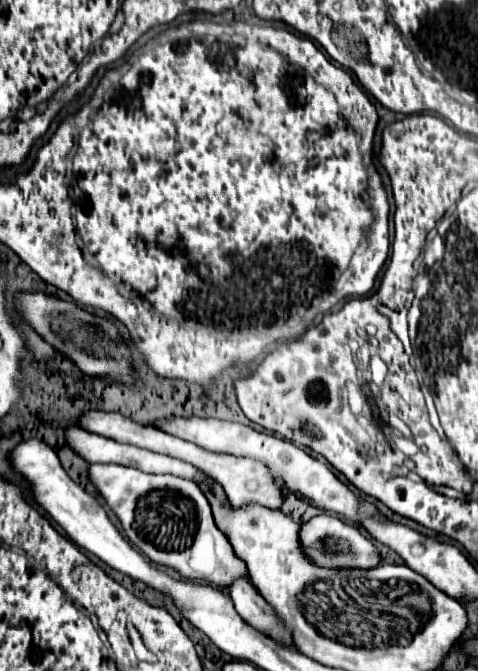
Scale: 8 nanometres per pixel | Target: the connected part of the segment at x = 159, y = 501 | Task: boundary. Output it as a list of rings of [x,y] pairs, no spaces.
[[[90,465],[88,477],[94,489],[104,497],[114,515],[120,519],[128,541],[140,553],[144,553],[152,563],[176,569],[184,579],[204,581],[206,585],[214,585],[220,589],[228,589],[230,583],[234,583],[236,577],[240,575],[250,581],[246,563],[236,557],[232,545],[228,543],[224,533],[220,533],[220,529],[216,527],[208,499],[192,481],[174,475],[150,475],[134,467],[122,467],[122,465]]]

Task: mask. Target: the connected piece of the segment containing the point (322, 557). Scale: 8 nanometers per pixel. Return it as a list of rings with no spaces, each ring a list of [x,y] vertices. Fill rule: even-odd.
[[[320,513],[302,523],[298,537],[302,537],[302,549],[306,549],[306,557],[310,557],[310,561],[316,565],[326,565],[332,569],[374,569],[380,563],[378,547],[360,533],[358,525],[346,523],[332,513]]]

